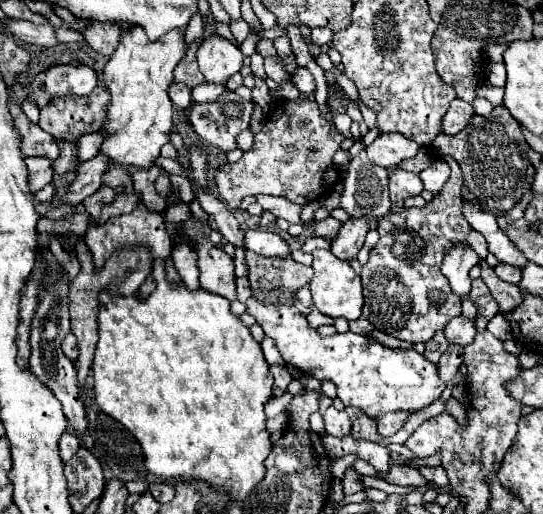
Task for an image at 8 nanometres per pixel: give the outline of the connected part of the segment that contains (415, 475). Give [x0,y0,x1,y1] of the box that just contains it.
[377,465,427,486]

